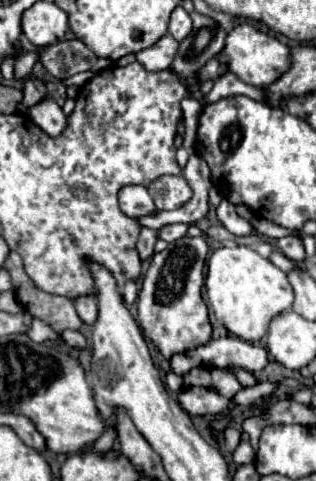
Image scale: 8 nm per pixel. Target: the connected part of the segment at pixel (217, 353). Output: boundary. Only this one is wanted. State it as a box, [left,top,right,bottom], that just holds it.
[171,336,269,376]

